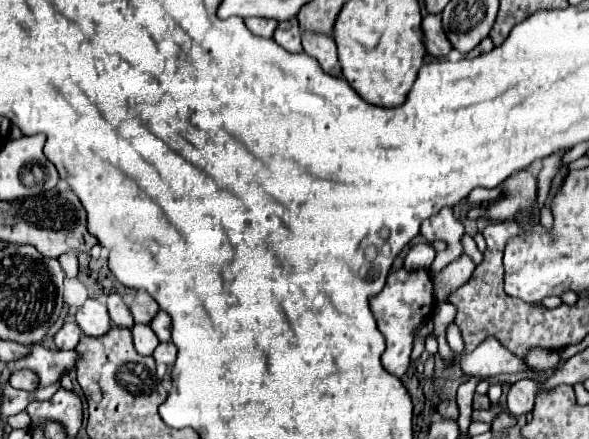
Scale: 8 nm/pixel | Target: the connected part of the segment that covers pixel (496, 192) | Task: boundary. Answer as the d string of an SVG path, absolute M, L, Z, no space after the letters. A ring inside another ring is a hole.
M500 186L493 188L493 189L486 189L486 188L475 188L471 191L471 193L467 196L468 203L477 203L480 204L481 202L490 202L497 200L499 196L502 194L502 189Z

